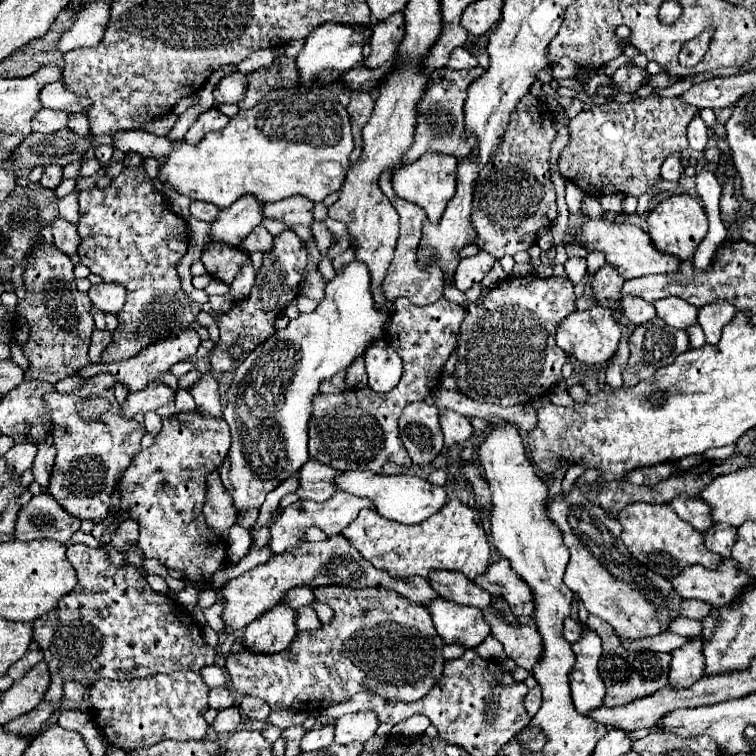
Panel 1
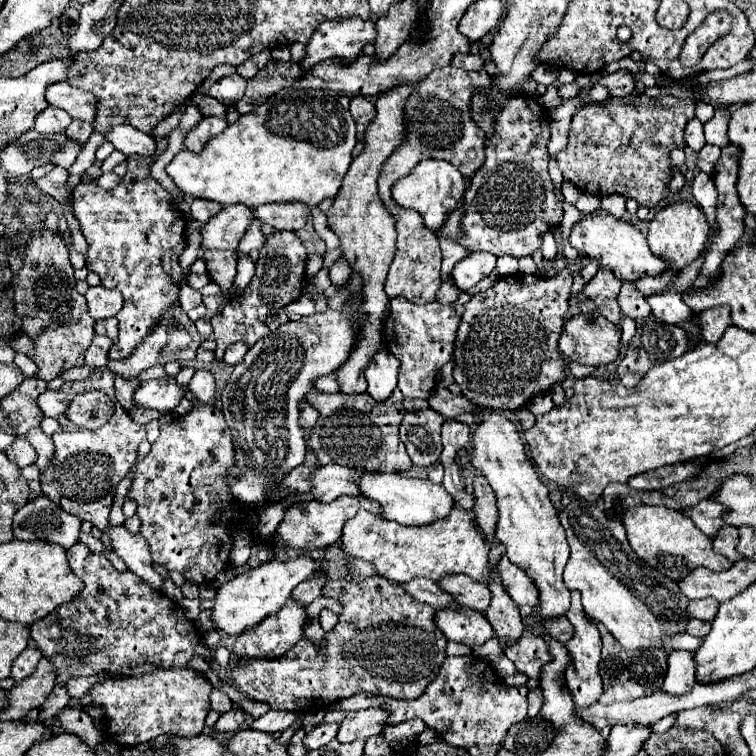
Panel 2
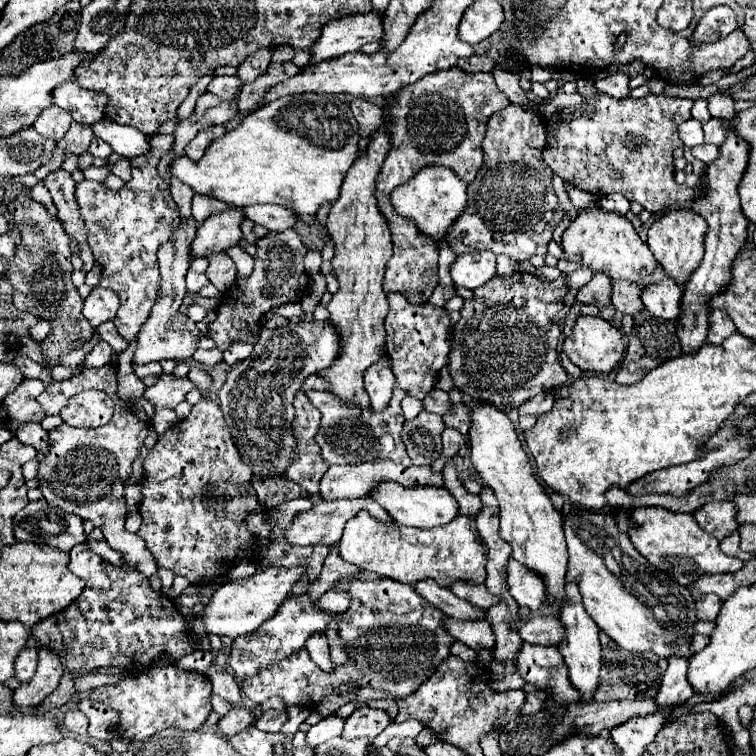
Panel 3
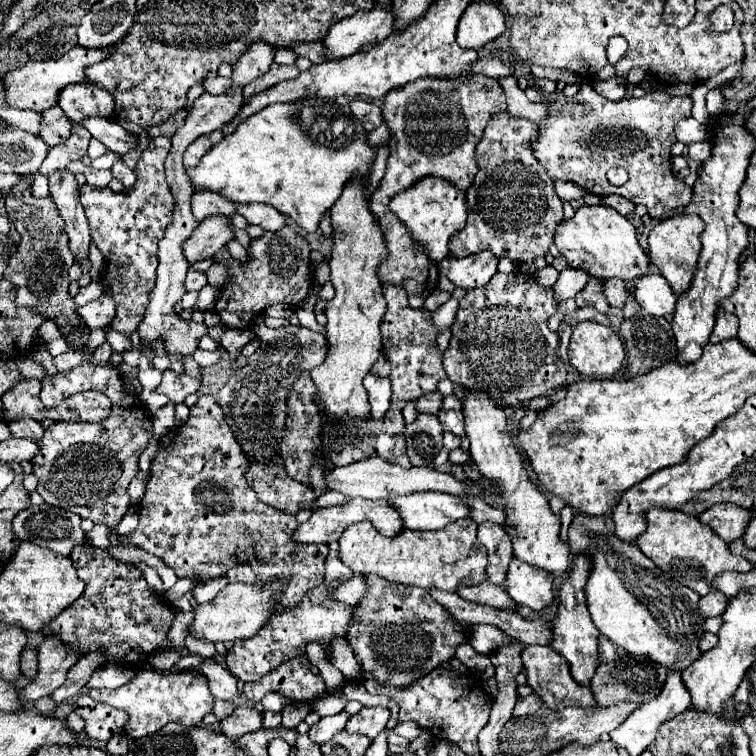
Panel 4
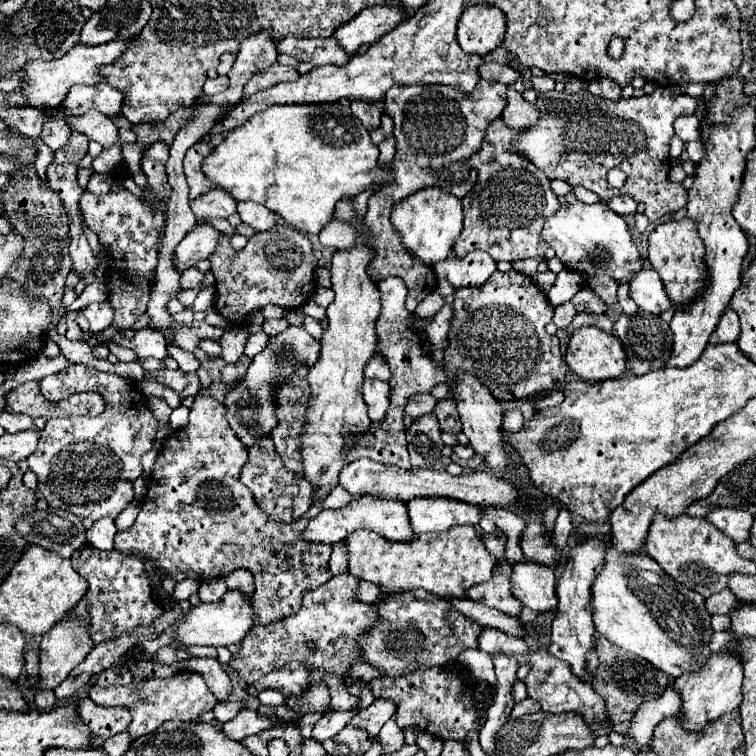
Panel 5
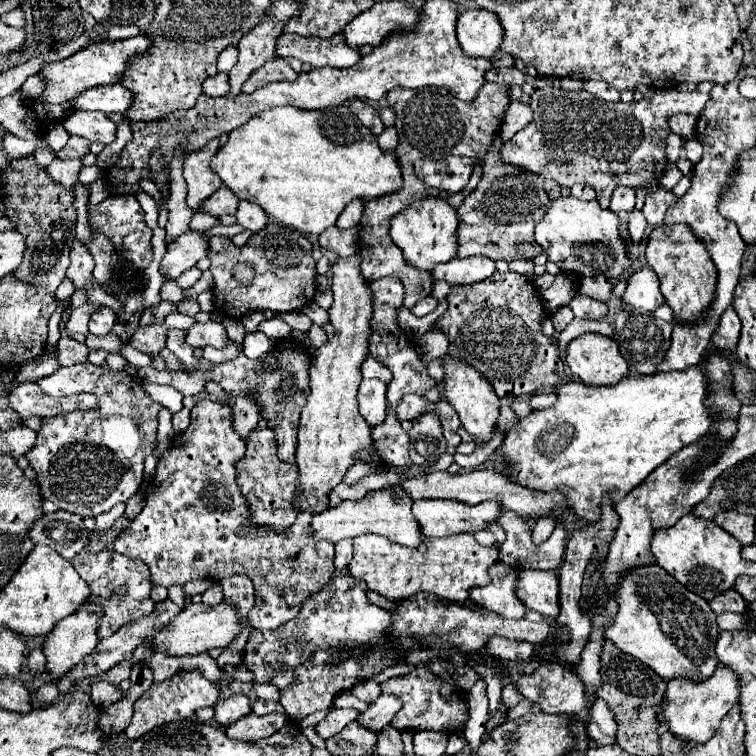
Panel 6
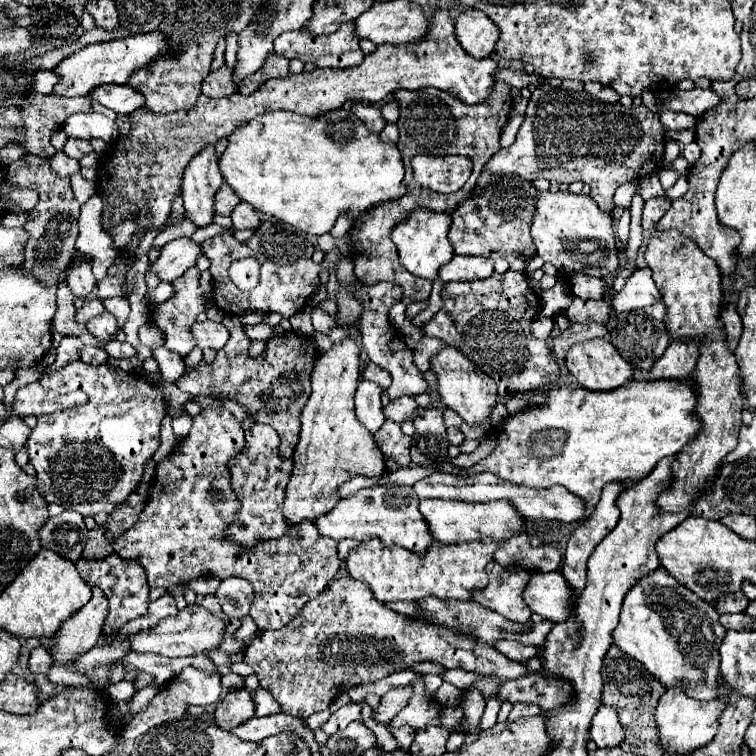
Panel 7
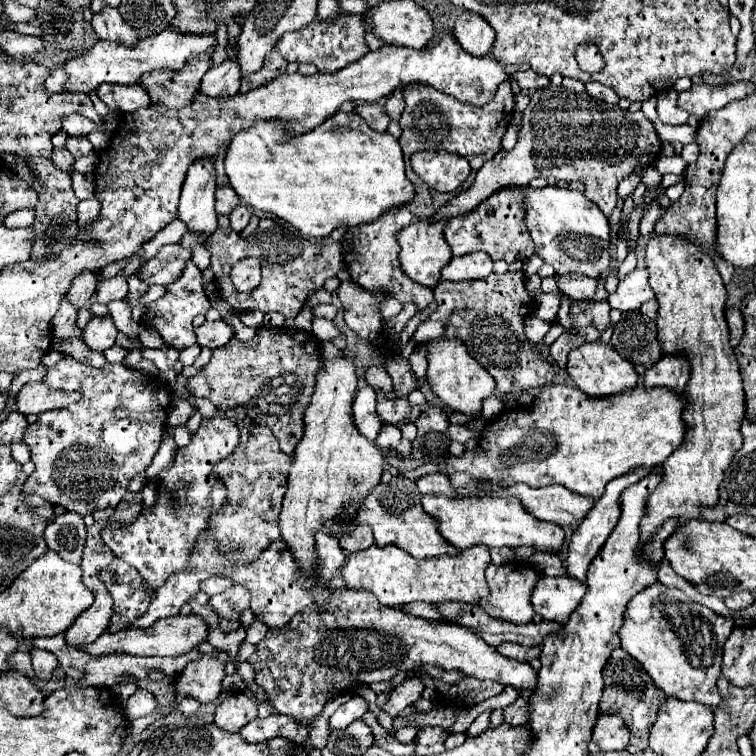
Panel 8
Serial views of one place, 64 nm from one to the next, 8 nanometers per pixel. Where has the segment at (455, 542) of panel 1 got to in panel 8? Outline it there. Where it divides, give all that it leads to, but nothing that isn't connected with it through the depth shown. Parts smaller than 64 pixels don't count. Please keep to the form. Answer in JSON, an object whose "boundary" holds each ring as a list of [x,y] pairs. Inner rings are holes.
{"boundary":[[[484,544],[462,550],[458,556],[440,556],[428,560],[416,560],[398,546],[376,546],[348,554],[342,566],[342,576],[348,588],[364,588],[372,592],[380,604],[388,608],[402,608],[416,600],[442,604],[442,602],[464,602],[480,606],[480,600],[488,598],[488,586],[484,570],[490,564],[490,552]]]}

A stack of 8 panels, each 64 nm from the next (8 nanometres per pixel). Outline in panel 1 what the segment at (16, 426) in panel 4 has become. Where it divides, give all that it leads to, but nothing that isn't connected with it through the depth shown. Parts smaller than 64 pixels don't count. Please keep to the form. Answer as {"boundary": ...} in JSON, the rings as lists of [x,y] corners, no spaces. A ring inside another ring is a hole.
{"boundary":[[[42,440],[36,446],[38,446],[38,454],[36,454],[32,472],[34,472],[34,480],[42,486],[42,492],[46,492],[46,486],[48,486],[48,480],[50,480],[50,472],[52,472],[52,466],[54,466],[56,448],[52,444],[48,444],[46,440]]]}

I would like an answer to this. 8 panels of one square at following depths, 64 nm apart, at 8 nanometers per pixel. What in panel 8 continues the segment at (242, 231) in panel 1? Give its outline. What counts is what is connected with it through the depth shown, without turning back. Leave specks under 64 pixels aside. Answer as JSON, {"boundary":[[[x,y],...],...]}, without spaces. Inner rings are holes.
{"boundary":[[[180,244],[162,246],[154,258],[142,264],[142,268],[138,270],[138,278],[148,286],[172,284],[172,280],[178,280],[188,258],[190,258],[190,250],[184,250]]]}

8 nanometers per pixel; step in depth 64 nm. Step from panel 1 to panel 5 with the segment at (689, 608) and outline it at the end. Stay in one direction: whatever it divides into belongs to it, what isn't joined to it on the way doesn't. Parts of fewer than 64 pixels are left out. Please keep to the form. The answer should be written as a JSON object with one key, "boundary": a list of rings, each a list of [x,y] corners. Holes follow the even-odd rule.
{"boundary":[[[726,588],[724,592],[718,592],[718,594],[712,594],[708,600],[706,600],[706,610],[710,614],[726,614],[726,612],[732,612],[740,606],[740,600],[736,600],[736,596]]]}

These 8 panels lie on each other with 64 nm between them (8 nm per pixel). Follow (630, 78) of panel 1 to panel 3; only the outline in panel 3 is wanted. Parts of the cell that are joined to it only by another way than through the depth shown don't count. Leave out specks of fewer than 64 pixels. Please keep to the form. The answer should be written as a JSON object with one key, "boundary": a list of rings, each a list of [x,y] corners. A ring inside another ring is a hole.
{"boundary":[[[618,70],[614,74],[608,74],[604,78],[598,78],[596,80],[596,88],[612,98],[624,98],[628,96],[630,88],[628,88],[628,74],[624,70]]]}

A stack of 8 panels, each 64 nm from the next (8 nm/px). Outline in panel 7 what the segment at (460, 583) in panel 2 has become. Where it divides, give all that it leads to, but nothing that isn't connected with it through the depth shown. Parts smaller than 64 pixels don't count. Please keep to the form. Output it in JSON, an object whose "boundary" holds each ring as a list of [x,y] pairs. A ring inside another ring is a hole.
{"boundary":[[[492,561],[486,566],[486,572],[490,583],[482,592],[474,592],[474,602],[512,622],[528,622],[532,610],[524,604],[522,592],[528,586],[530,570],[522,566],[501,566]]]}

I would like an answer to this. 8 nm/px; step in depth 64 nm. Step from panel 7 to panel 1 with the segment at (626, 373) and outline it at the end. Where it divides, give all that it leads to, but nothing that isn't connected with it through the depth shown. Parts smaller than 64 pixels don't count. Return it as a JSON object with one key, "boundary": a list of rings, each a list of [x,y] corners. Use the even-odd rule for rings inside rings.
{"boundary":[[[594,306],[586,312],[572,312],[568,318],[564,318],[558,326],[556,332],[556,344],[572,358],[576,358],[582,364],[600,364],[600,362],[608,362],[616,350],[618,350],[618,340],[620,340],[620,326],[618,322],[612,320],[612,312],[608,312],[608,308],[602,306]]]}

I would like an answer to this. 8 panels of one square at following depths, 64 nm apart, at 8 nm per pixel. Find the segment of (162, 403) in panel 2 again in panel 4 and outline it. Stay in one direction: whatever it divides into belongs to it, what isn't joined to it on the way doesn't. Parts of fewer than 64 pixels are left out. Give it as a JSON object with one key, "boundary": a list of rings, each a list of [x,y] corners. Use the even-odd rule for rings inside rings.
{"boundary":[[[166,370],[162,374],[162,384],[156,388],[156,392],[160,394],[166,394],[172,402],[184,402],[184,398],[188,394],[196,394],[200,388],[200,380],[198,378],[192,378],[188,374],[178,374],[178,372],[172,372],[172,370]]]}

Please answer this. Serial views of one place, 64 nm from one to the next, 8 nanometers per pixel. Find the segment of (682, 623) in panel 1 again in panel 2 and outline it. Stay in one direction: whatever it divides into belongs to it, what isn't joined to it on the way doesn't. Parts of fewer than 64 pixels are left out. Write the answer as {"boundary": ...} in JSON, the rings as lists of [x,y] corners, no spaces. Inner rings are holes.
{"boundary":[[[690,620],[688,622],[688,634],[692,636],[706,636],[710,632],[710,622],[700,622],[700,620]]]}

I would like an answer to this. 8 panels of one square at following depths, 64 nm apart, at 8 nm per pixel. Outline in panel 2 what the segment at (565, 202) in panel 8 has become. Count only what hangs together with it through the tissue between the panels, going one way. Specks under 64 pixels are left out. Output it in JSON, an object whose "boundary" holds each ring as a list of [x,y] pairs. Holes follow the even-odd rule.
{"boundary":[[[602,212],[582,214],[582,218],[574,224],[568,242],[572,248],[582,252],[590,260],[596,260],[600,268],[612,270],[612,274],[624,282],[634,282],[644,276],[654,276],[668,268],[668,264],[664,260],[656,258],[650,252],[646,238],[642,236],[642,232],[638,228],[634,228],[626,220],[620,220],[610,214],[602,214]]]}

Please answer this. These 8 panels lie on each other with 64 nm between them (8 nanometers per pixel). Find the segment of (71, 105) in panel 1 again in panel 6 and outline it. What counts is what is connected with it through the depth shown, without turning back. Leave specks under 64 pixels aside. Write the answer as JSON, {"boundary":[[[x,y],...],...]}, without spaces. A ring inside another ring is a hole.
{"boundary":[[[108,84],[108,86],[96,86],[82,92],[76,100],[72,100],[72,106],[76,110],[100,110],[104,114],[110,114],[110,112],[126,114],[132,102],[134,102],[134,96],[130,90],[126,90],[122,84]]]}

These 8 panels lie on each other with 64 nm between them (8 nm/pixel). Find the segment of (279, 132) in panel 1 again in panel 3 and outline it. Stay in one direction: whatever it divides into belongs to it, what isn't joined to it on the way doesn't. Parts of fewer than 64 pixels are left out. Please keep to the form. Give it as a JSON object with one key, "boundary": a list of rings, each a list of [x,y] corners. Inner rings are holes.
{"boundary":[[[292,94],[250,112],[236,130],[230,130],[220,140],[214,140],[214,144],[198,162],[180,156],[178,160],[174,160],[172,172],[180,182],[192,186],[194,192],[214,196],[230,206],[244,208],[250,204],[270,202],[296,212],[302,224],[312,224],[318,208],[326,202],[334,202],[340,196],[342,180],[354,160],[360,156],[358,142],[358,124],[342,96]],[[98,120],[96,124],[92,124],[92,130],[94,130],[94,136],[108,142],[110,148],[124,156],[124,158],[134,158],[134,156],[140,156],[140,154],[146,154],[148,152],[148,138],[132,128],[132,126],[122,126],[122,124],[116,124],[112,120]]]}

